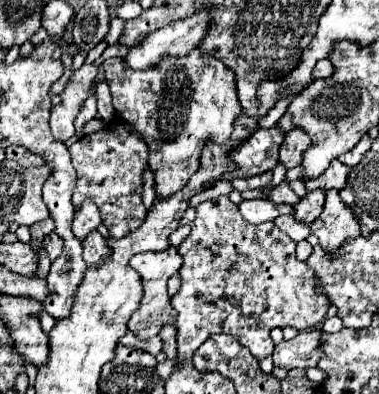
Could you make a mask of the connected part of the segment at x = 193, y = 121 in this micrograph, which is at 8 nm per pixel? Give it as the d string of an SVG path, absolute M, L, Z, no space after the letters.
M198 48L190 50L186 56L166 56L150 70L128 68L124 66L124 58L108 58L102 62L102 68L106 72L104 80L110 86L112 104L118 118L130 124L148 146L148 166L156 176L156 194L160 198L166 198L178 188L186 186L194 170L198 170L198 158L206 138L214 138L214 142L226 142L234 130L234 118L242 114L234 72L224 66L224 62Z

